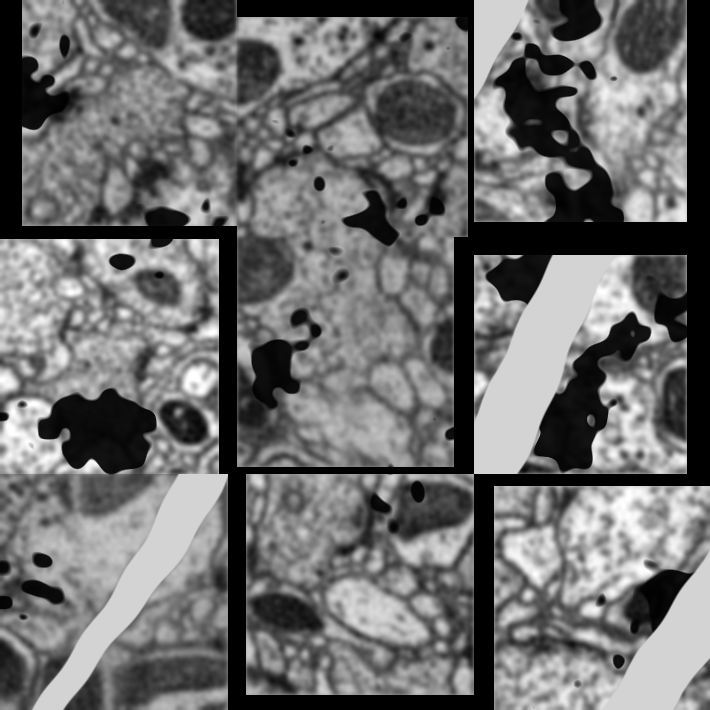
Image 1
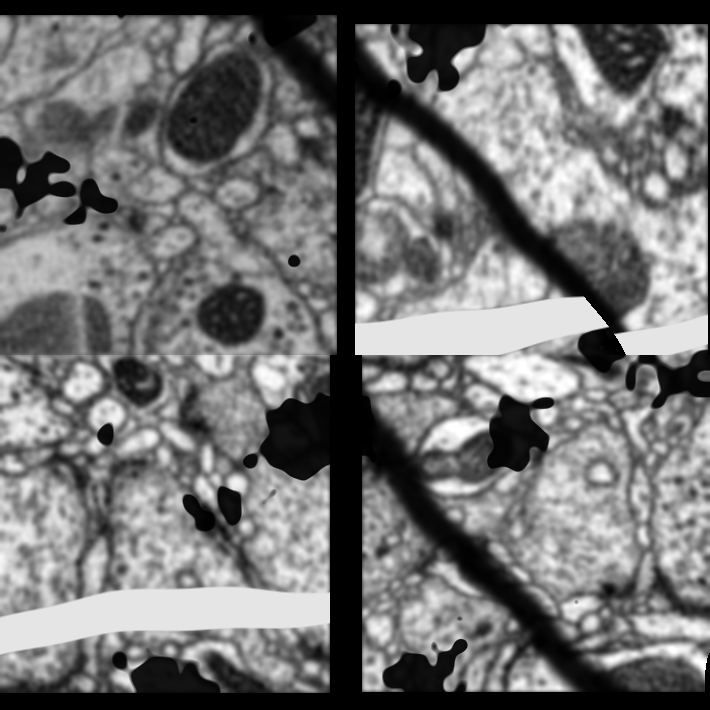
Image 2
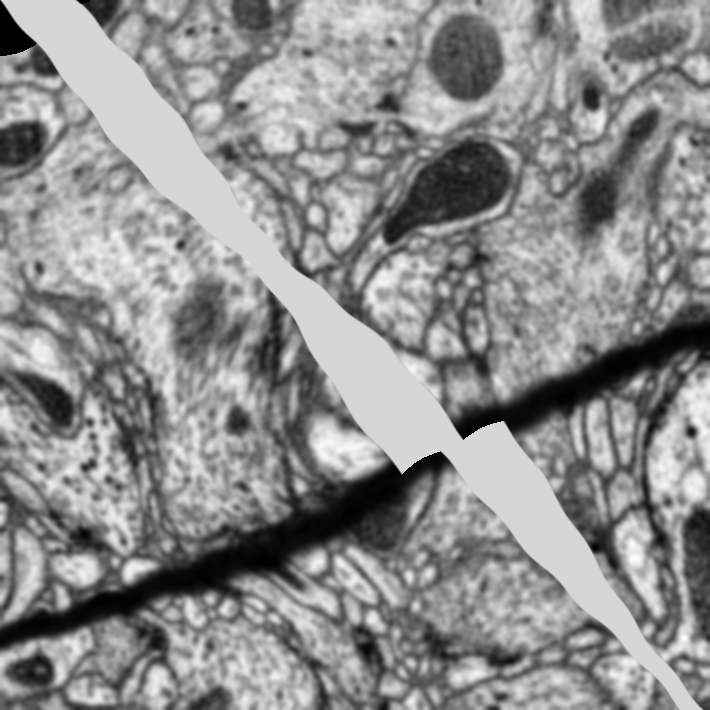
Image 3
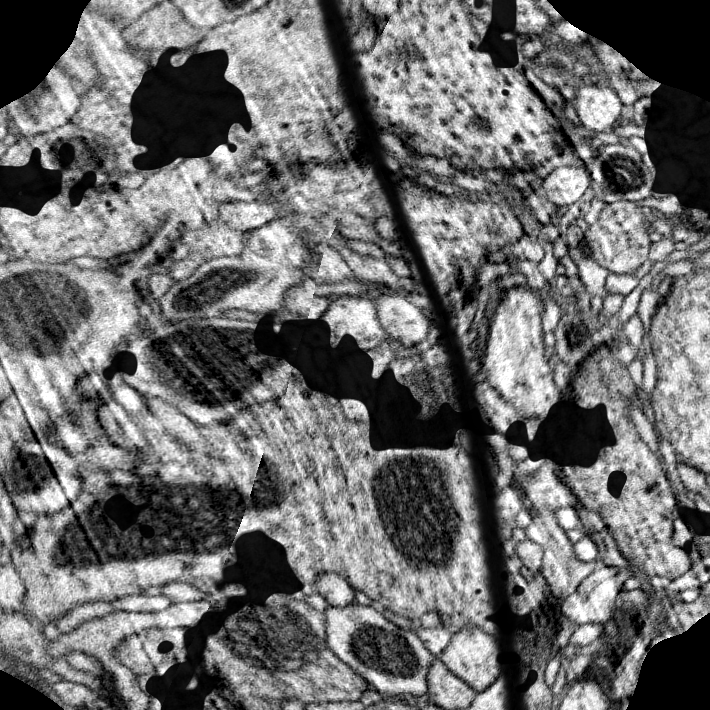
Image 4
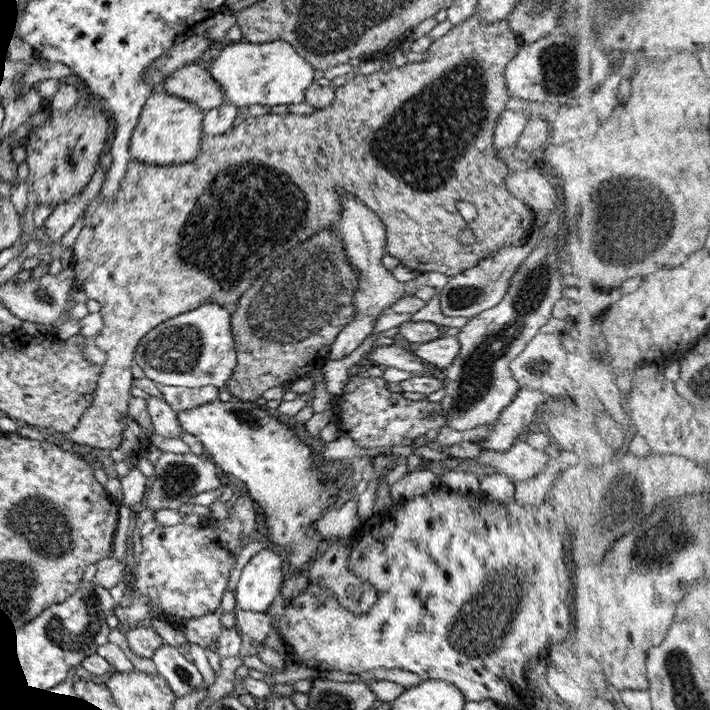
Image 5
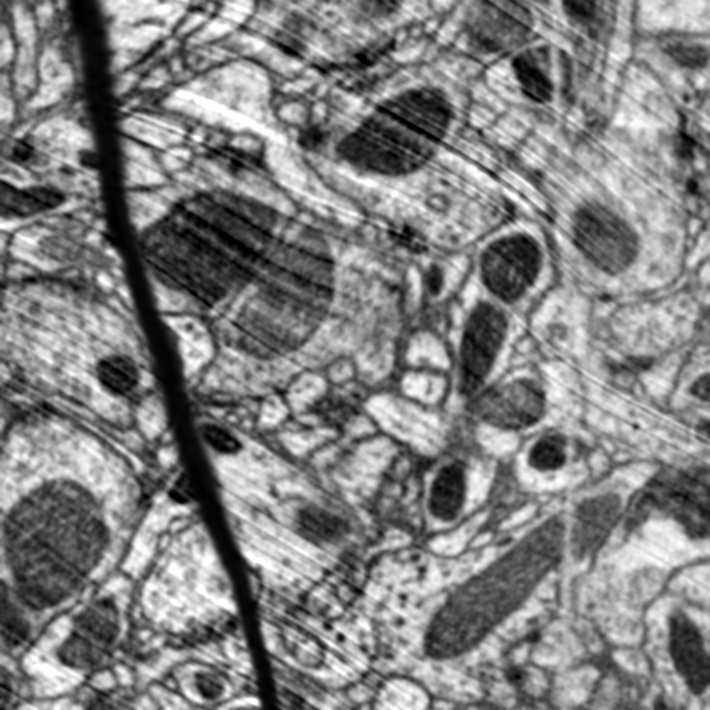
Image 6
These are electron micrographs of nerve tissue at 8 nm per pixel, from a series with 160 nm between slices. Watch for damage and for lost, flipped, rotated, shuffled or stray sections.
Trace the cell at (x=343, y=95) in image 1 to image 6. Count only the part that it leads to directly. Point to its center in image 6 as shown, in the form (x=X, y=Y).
(x=158, y=131)

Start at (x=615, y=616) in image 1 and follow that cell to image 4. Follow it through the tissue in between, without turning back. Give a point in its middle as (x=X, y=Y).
(x=197, y=366)

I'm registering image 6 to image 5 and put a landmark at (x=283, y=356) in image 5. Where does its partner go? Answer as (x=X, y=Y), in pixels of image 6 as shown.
(x=249, y=376)

